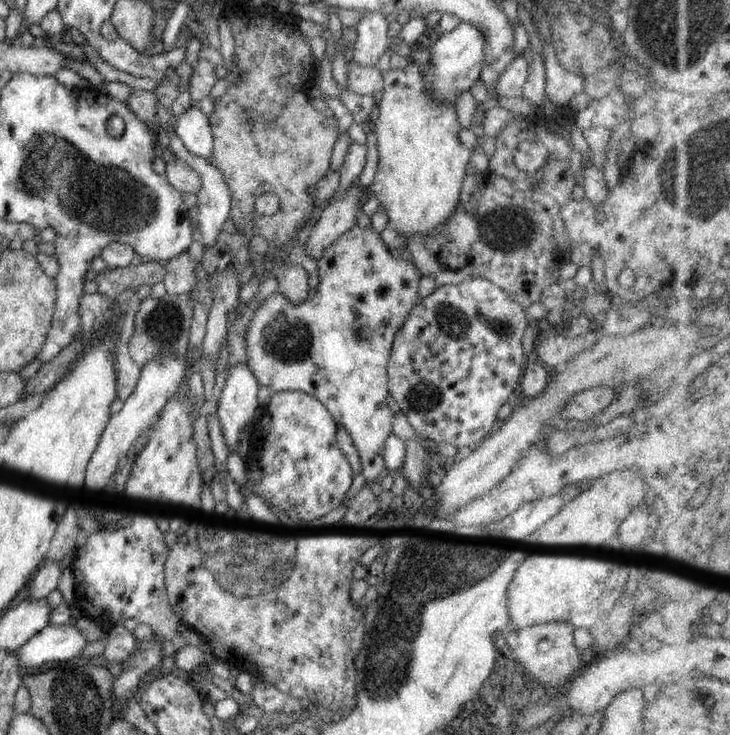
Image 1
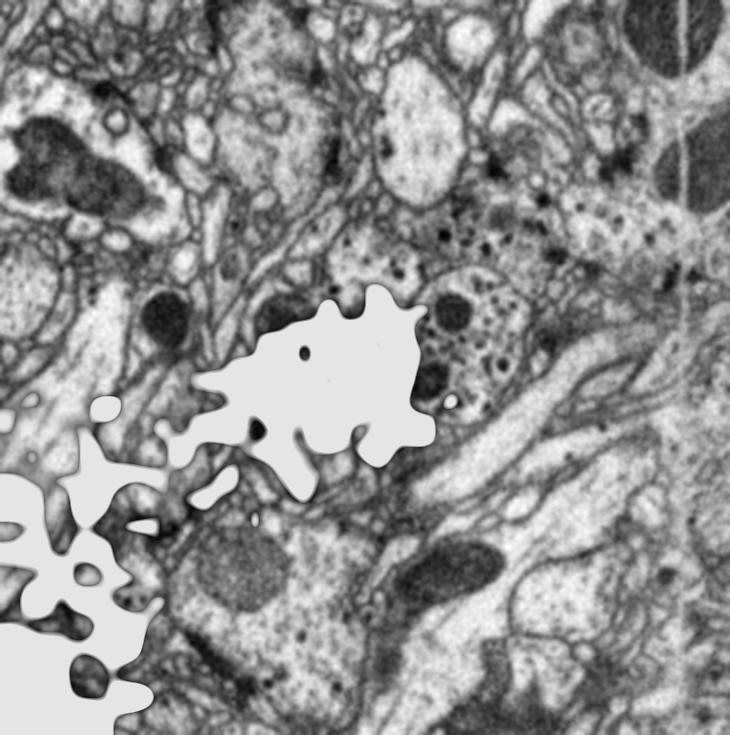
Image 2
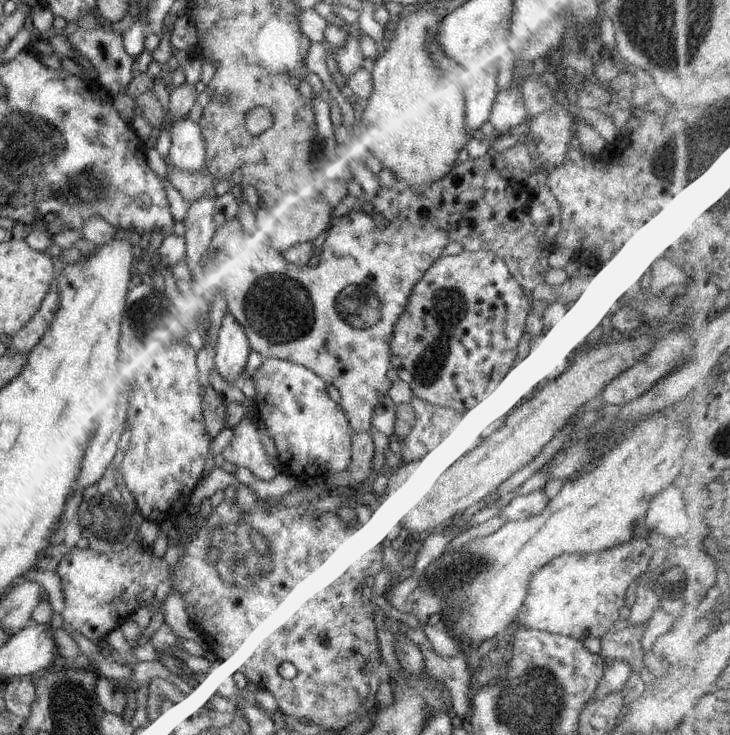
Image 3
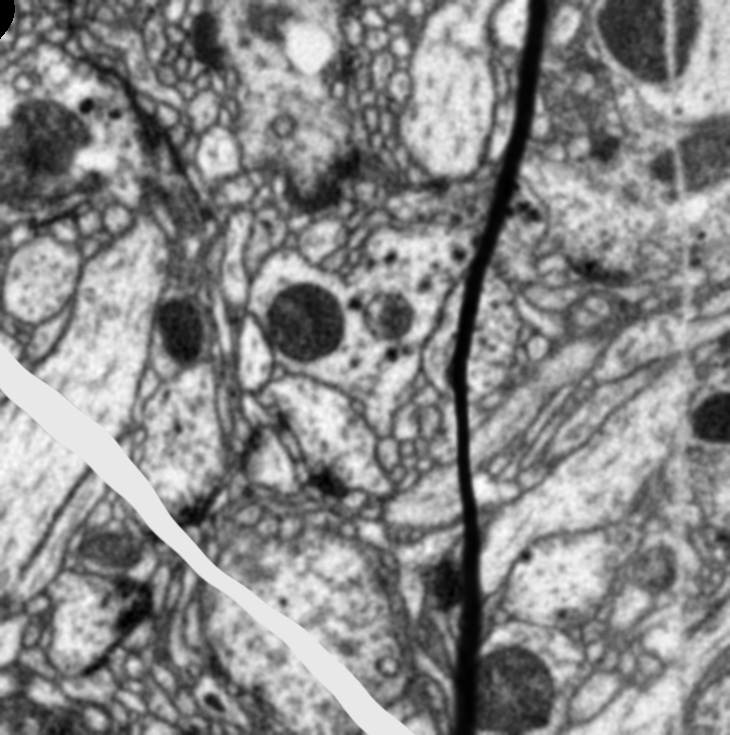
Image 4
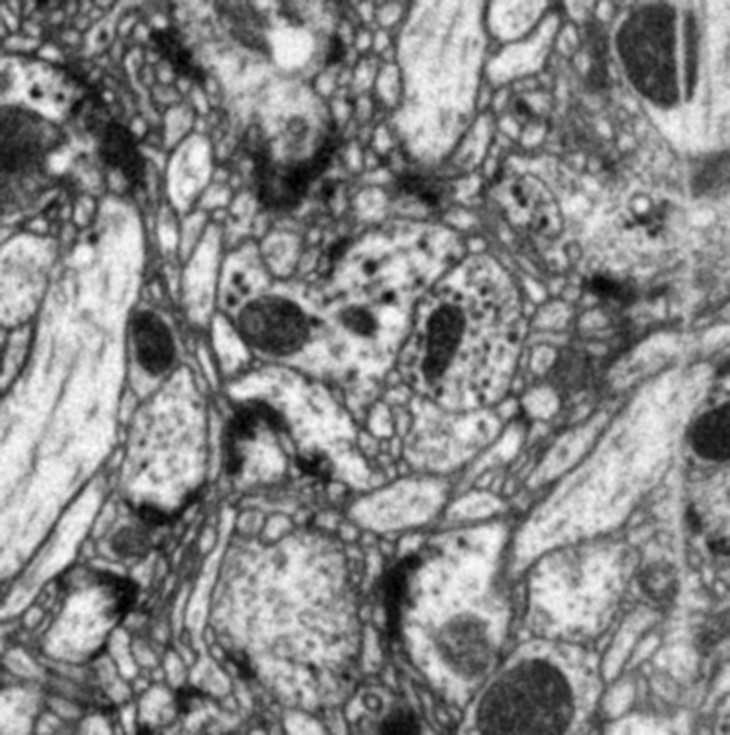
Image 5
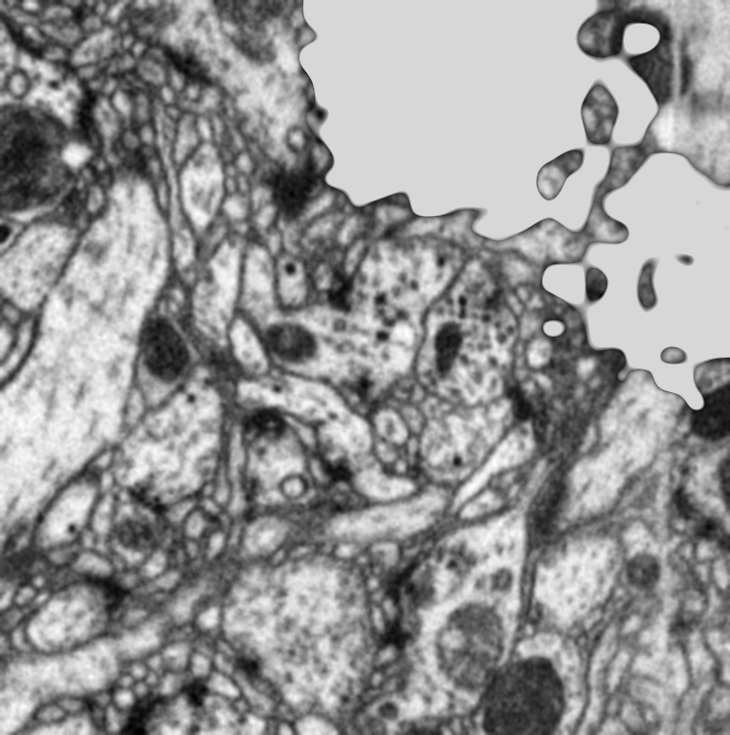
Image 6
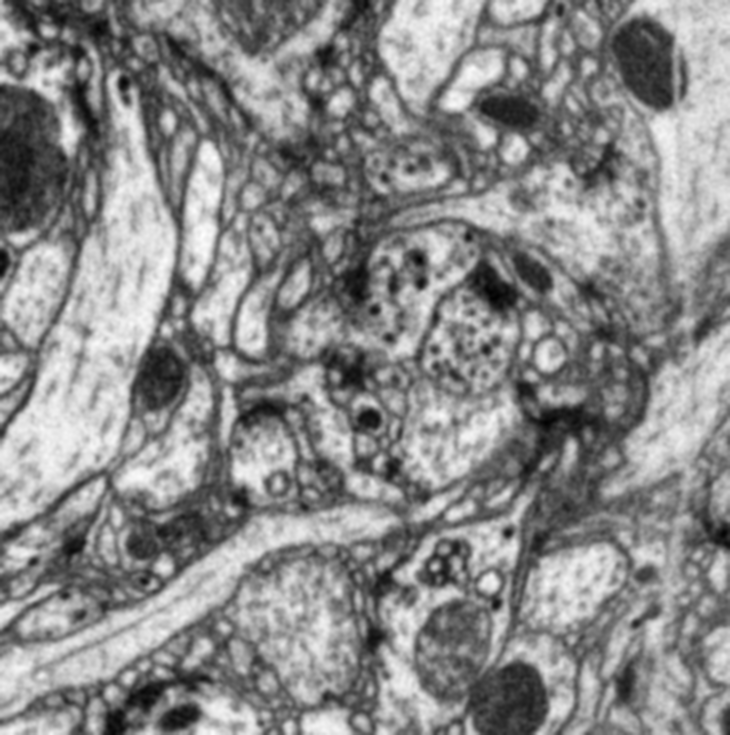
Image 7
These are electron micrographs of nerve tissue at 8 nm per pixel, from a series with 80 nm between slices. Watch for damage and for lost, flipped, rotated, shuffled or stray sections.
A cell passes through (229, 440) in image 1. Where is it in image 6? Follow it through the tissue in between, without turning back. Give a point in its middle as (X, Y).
(247, 351)

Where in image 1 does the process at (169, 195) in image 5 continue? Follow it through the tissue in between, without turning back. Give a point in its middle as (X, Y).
(193, 128)

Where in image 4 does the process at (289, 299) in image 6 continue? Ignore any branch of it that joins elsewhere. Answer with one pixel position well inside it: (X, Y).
(315, 241)

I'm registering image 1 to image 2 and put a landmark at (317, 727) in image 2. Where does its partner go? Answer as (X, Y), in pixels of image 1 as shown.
(319, 718)

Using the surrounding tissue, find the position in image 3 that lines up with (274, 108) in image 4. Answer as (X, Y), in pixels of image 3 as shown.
(244, 109)

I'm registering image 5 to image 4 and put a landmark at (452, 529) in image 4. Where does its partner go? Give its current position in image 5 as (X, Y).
(418, 536)

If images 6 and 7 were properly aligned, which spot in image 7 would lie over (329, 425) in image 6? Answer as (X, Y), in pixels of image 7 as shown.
(313, 416)

